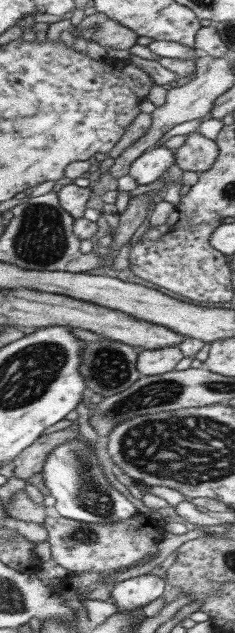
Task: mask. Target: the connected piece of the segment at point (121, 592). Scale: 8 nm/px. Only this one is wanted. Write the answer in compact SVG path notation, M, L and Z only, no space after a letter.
M155 574L135 576L115 584L110 601L115 602L119 611L144 607L162 596L166 584L166 579Z

